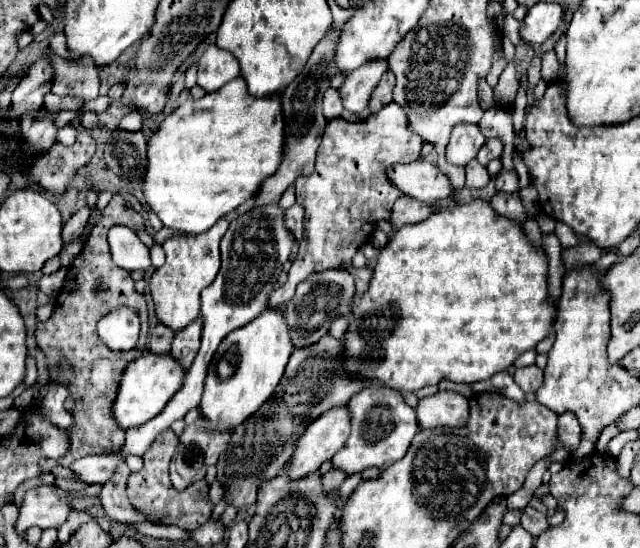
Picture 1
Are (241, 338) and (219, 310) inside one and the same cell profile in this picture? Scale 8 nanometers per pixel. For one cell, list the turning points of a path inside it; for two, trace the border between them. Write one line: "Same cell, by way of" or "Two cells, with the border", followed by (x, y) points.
Two cells, with the border (216, 351), (224, 337), (228, 336), (228, 333), (244, 327), (252, 319), (259, 316)

